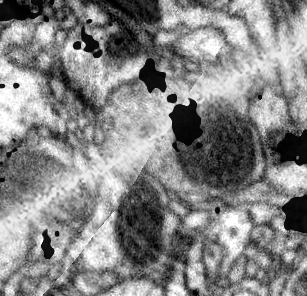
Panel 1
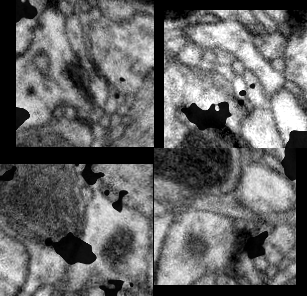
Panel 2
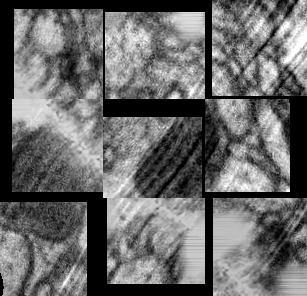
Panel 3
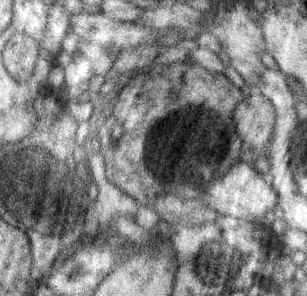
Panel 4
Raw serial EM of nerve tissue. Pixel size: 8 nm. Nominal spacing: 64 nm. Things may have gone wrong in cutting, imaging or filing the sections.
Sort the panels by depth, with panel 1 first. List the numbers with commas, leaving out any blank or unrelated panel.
1, 2, 3, 4

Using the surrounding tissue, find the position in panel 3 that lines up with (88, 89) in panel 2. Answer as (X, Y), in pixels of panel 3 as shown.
(81, 89)

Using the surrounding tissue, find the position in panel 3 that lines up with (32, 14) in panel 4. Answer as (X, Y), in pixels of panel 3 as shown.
(49, 29)

